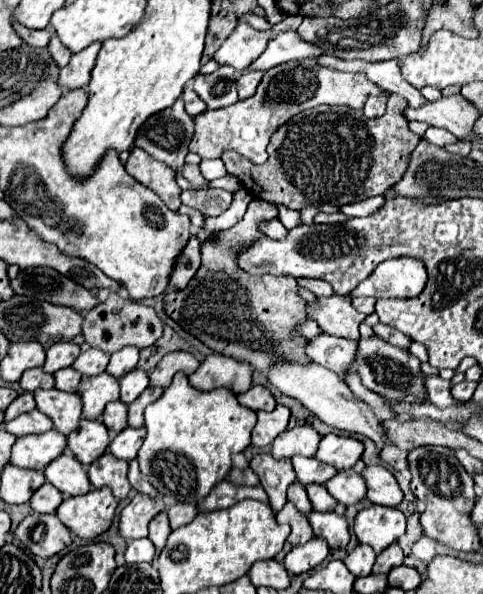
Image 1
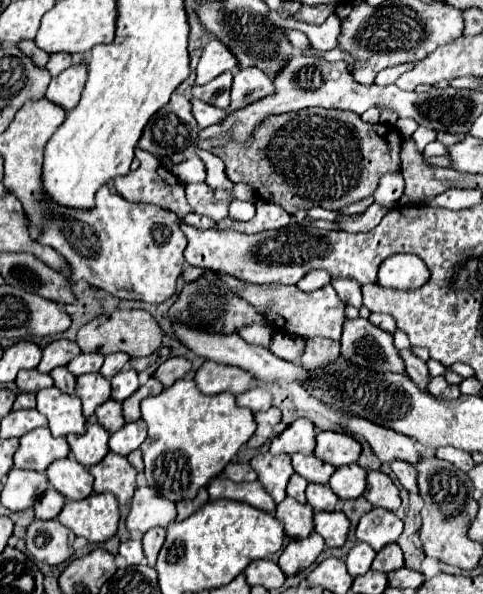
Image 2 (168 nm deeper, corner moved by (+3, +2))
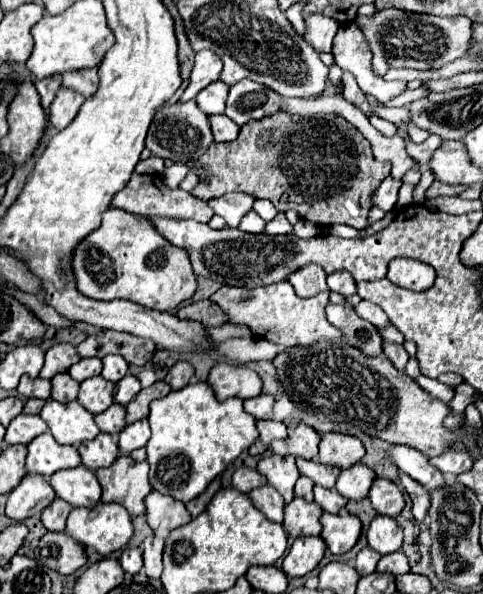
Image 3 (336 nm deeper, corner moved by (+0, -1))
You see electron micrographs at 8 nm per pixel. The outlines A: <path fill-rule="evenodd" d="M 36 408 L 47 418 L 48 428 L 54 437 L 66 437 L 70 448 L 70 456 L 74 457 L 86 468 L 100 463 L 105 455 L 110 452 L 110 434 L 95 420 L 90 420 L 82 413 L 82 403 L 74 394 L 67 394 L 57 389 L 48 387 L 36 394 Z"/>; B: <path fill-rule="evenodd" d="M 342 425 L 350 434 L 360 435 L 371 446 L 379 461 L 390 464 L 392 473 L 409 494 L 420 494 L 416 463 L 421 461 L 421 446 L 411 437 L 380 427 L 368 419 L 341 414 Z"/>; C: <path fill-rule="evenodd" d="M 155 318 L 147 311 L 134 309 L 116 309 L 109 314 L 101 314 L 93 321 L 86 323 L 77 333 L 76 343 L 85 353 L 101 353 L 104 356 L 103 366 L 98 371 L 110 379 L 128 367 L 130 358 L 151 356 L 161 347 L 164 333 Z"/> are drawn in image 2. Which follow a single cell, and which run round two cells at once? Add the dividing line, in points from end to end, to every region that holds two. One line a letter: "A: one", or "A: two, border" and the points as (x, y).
A: two, border (90, 420), (85, 425), (84, 432), (80, 434), (70, 433), (65, 436)
B: two, border (389, 463), (393, 460), (404, 460), (414, 465)
C: two, border (104, 356), (110, 352), (121, 351), (130, 357)

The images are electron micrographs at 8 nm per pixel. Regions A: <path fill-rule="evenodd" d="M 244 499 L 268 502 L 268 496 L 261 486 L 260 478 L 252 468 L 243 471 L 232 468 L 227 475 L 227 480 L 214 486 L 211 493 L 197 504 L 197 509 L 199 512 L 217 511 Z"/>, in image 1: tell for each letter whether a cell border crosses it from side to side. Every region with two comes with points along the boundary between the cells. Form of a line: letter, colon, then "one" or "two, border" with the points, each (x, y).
A: two, border (227, 480), (238, 485), (260, 484)

